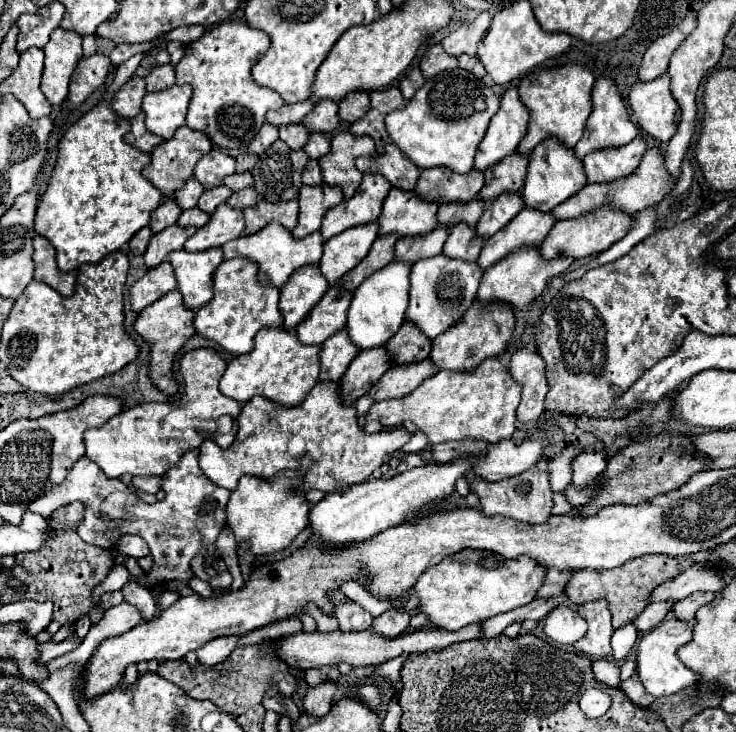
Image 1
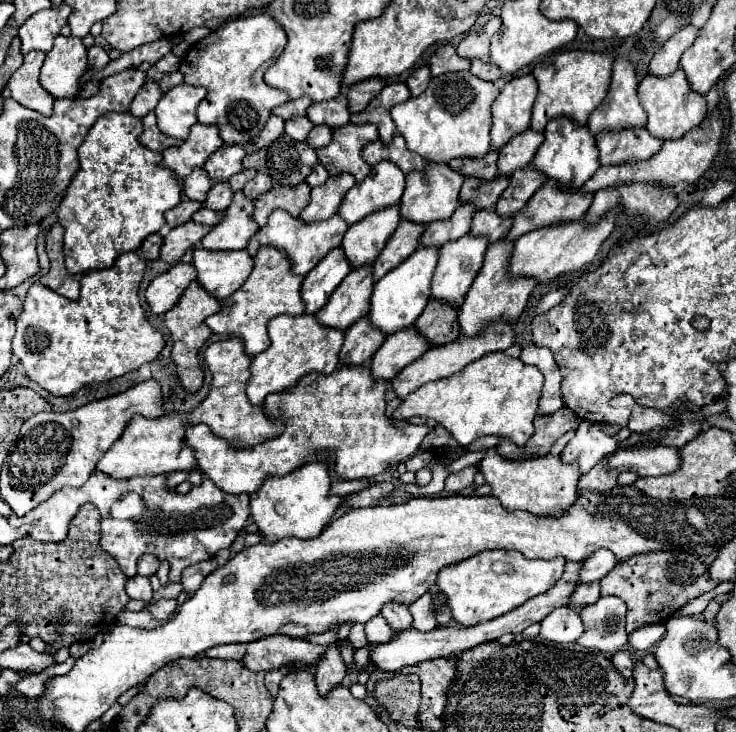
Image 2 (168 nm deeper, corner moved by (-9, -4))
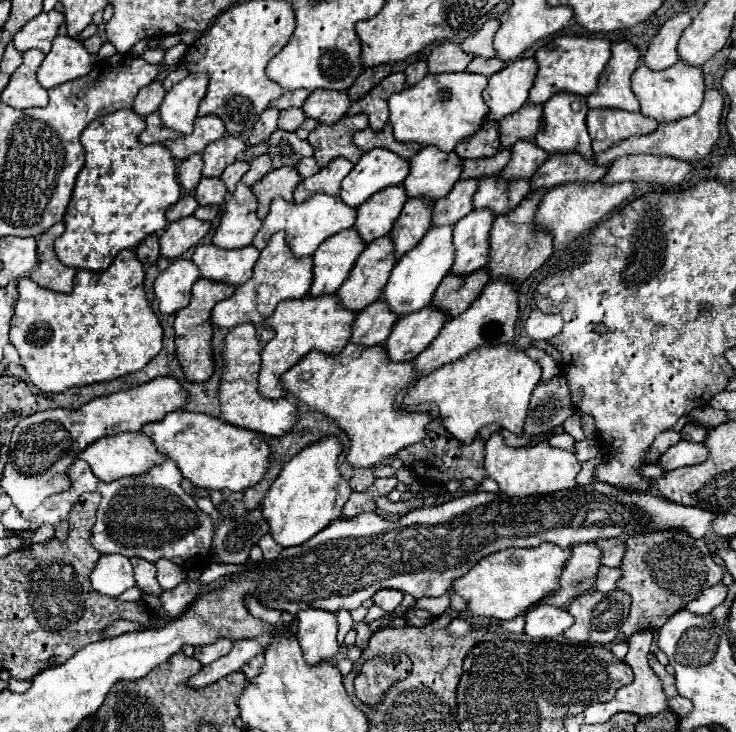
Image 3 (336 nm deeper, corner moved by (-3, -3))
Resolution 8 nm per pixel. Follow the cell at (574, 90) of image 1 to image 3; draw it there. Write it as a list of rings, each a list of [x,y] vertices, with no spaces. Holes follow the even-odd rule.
[[[558,36],[554,48],[542,46],[536,50],[534,60],[538,64],[534,86],[530,88],[530,104],[546,104],[558,92],[570,92],[576,96],[590,96],[598,90],[598,76],[610,58],[610,42],[602,38],[584,36]]]

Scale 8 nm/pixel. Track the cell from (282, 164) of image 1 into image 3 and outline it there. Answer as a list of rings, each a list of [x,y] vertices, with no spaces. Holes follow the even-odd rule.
[[[276,130],[268,140],[268,154],[272,158],[272,168],[278,170],[282,166],[296,166],[302,158],[312,156],[314,150],[306,140],[300,140],[294,132]]]

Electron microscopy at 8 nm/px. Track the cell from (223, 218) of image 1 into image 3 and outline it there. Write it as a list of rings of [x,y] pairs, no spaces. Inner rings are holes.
[[[242,182],[226,198],[220,214],[220,224],[214,232],[212,244],[224,250],[238,250],[252,242],[262,222],[256,218],[256,196]]]

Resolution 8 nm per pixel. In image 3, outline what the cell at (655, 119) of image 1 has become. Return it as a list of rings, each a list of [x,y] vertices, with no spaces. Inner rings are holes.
[[[676,62],[666,70],[654,72],[642,64],[632,74],[632,92],[640,100],[642,114],[646,114],[648,118],[654,118],[660,124],[676,122],[678,118],[688,118],[700,110],[702,98],[704,98],[702,70],[694,66],[686,66],[684,62]]]

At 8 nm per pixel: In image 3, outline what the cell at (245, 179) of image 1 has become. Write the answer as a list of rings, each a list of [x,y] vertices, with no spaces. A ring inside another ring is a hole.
[[[234,162],[234,164],[230,164],[226,170],[224,170],[224,174],[220,176],[222,178],[222,182],[226,184],[226,188],[228,188],[228,192],[232,192],[234,188],[236,188],[236,184],[240,182],[240,178],[248,172],[248,162]]]

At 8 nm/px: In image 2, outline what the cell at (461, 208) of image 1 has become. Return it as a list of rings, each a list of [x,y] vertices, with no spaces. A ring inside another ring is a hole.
[[[496,175],[492,181],[466,177],[460,191],[460,201],[470,201],[476,205],[476,209],[490,209],[496,205],[500,193],[508,187],[508,183],[510,179],[506,175]]]

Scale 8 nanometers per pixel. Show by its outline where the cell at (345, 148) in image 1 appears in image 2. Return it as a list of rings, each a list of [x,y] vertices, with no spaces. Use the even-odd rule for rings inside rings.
[[[348,123],[332,131],[332,143],[316,149],[318,161],[328,169],[330,175],[350,171],[356,181],[362,181],[370,173],[370,165],[362,159],[360,151],[366,143],[378,139],[378,129],[372,123],[354,125]]]

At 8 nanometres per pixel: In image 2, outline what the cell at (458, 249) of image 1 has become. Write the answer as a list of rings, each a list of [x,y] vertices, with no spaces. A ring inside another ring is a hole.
[[[478,209],[472,219],[472,235],[486,235],[490,243],[500,241],[512,227],[510,215],[496,215],[496,209]]]

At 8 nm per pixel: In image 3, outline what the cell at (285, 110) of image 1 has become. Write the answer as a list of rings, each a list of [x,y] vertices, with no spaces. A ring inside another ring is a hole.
[[[292,90],[292,92],[284,92],[278,100],[270,102],[270,108],[276,110],[286,110],[286,108],[300,108],[304,104],[304,100],[308,98],[308,90]]]

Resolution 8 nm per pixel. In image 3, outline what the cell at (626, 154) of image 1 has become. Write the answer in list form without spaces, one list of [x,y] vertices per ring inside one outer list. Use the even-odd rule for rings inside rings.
[[[590,110],[586,124],[596,154],[606,152],[610,146],[632,136],[652,134],[658,126],[658,122],[654,122],[652,118],[626,110]]]

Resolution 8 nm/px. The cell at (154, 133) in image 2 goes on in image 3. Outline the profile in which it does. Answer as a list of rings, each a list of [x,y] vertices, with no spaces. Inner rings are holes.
[[[152,112],[146,116],[146,130],[138,136],[138,140],[142,144],[164,144],[164,142],[176,140],[176,138],[180,138],[180,134],[164,128],[158,118],[158,112]]]

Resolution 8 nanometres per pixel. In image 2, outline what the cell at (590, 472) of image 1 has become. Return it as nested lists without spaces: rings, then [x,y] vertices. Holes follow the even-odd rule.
[[[676,447],[644,449],[620,449],[610,455],[610,467],[618,471],[636,471],[640,477],[656,477],[674,473],[680,467],[680,451]]]

